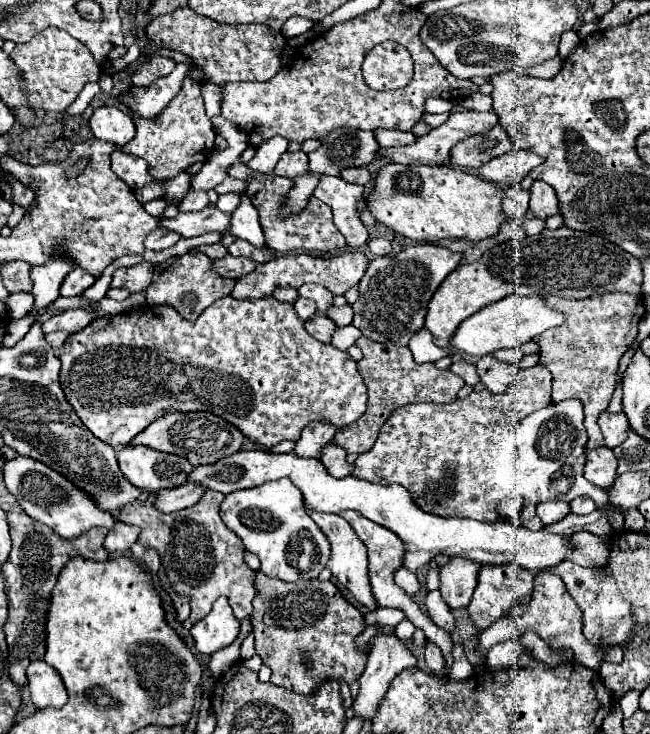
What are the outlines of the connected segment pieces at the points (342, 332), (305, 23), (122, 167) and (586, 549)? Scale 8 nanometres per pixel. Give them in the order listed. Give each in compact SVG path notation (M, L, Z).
M347 325L347 327L337 327L331 335L331 343L337 347L337 349L343 349L347 351L351 345L355 345L355 341L361 337L361 331L357 331L355 327Z
M291 17L291 19L287 19L285 21L285 25L281 27L281 33L285 35L285 37L297 37L297 35L303 35L303 33L307 33L311 27L313 27L315 23L311 21L311 19L305 19L305 17Z
M113 151L111 163L113 163L113 171L115 171L131 189L141 189L143 185L147 185L147 183L153 181L153 179L149 177L147 163L143 163L143 159L139 159L139 157L125 155L123 151Z
M579 531L571 535L573 549L569 553L569 561L583 567L603 567L609 563L611 537L597 537L587 531Z

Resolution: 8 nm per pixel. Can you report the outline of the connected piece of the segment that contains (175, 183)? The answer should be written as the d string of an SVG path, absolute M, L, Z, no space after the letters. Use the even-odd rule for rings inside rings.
M179 173L175 179L163 181L163 185L165 185L165 189L167 189L165 197L167 197L167 199L183 197L183 193L187 193L187 189L189 189L189 179L191 179L191 177L189 177L187 173Z

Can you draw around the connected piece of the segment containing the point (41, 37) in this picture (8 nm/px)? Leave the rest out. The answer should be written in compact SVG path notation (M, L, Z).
M43 29L31 41L21 43L11 53L11 59L19 69L23 69L23 89L27 91L27 99L33 109L59 111L63 113L81 93L85 83L97 81L101 75L101 67L95 63L91 51L73 39L69 33L61 29Z

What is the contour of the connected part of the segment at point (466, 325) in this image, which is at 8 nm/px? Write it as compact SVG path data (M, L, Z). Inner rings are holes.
M507 295L499 301L483 307L481 311L473 313L471 317L467 317L459 325L457 333L453 335L451 345L457 347L465 355L483 357L483 355L489 355L489 353L493 353L497 349L505 349L505 347L521 349L533 337L537 337L543 331L547 331L549 327L557 327L561 323L565 323L563 313L547 307L543 297L537 297L537 295Z

